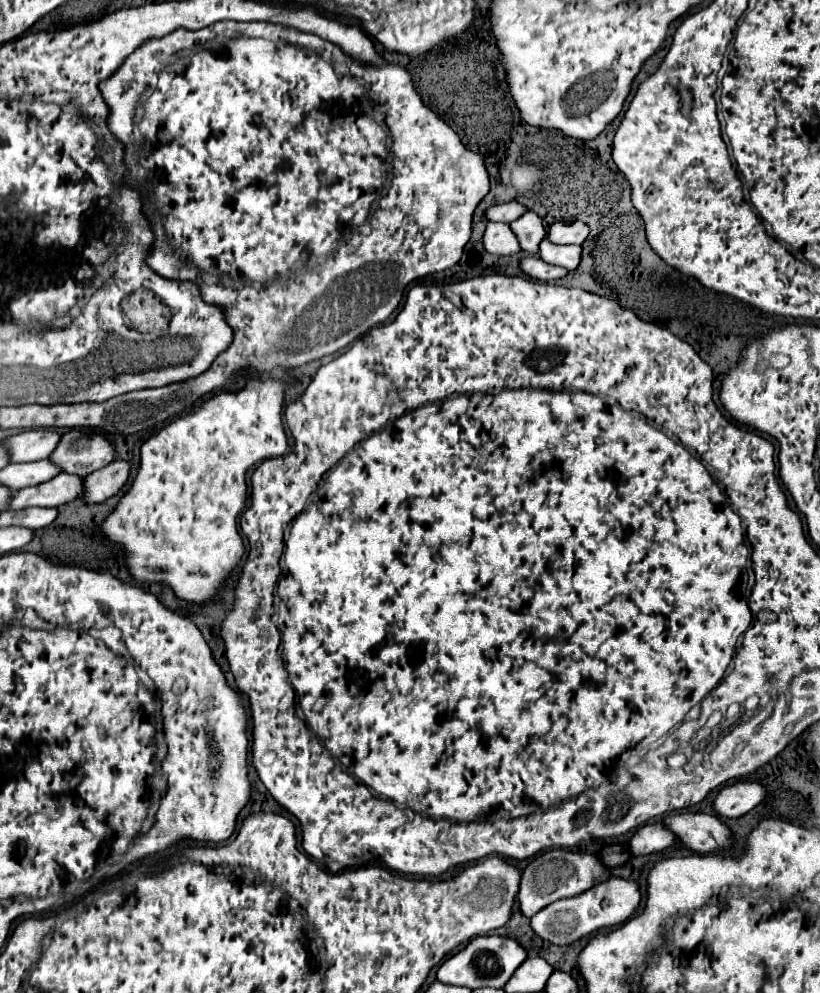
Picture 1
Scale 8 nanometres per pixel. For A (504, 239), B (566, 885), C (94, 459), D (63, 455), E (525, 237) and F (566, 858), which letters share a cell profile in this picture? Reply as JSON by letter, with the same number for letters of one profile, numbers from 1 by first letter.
{"A":1,"B":2,"C":3,"D":3,"E":4,"F":2}

